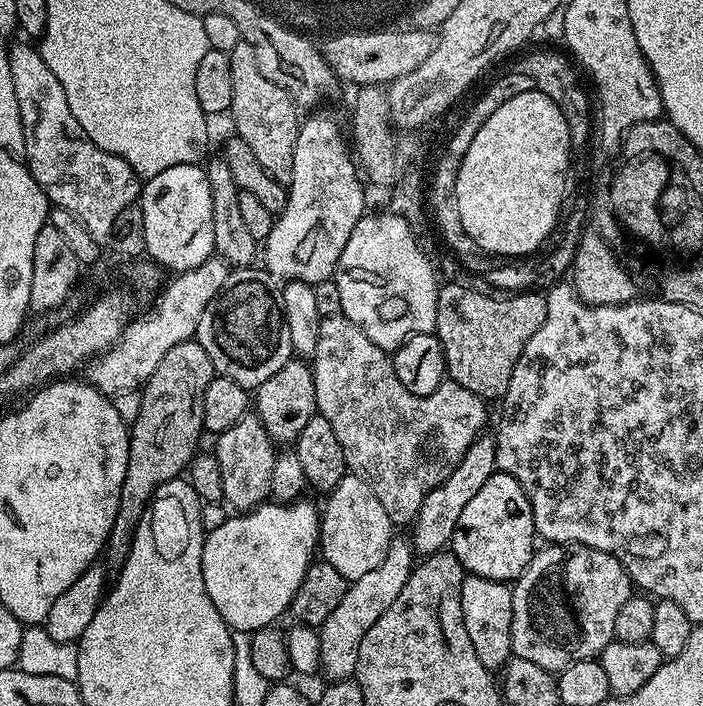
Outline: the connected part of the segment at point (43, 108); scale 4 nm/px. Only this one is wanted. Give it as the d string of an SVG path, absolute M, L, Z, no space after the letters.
M13 43L8 49L10 78L14 78L14 94L18 98L18 110L22 114L24 131L23 159L28 173L42 186L49 201L62 210L70 210L96 240L106 242L114 218L118 218L126 206L137 203L142 191L142 181L136 171L118 154L110 154L84 136L74 114L70 114L70 102L66 102L66 90L62 90L58 78L40 57L39 47Z

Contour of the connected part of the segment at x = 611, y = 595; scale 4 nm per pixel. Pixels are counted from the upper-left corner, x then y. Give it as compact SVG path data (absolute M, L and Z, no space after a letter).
M552 544L544 546L544 549L537 551L533 555L532 561L526 566L526 570L514 582L512 588L512 601L514 602L514 622L512 623L512 655L518 658L526 658L526 662L534 662L538 666L545 668L547 672L556 674L567 664L573 664L579 660L590 660L599 657L605 646L614 639L614 626L622 606L634 595L634 585L628 576L628 571L618 562L616 556L606 554L602 550L588 548L585 544Z

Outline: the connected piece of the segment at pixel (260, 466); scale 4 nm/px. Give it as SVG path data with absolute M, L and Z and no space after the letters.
M246 414L230 430L215 437L214 455L222 470L223 503L229 509L243 514L257 508L271 497L270 470L274 466L278 452L266 434L262 422L255 414Z

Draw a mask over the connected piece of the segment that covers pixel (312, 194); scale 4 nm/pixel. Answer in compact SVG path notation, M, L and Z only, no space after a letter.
M312 116L300 124L300 133L294 146L294 174L292 183L287 185L288 201L275 217L270 234L262 244L262 260L268 263L267 271L273 277L284 282L297 280L313 286L323 280L333 279L338 258L342 258L342 250L346 250L346 241L350 239L350 230L354 230L366 212L364 188L360 185L359 175L357 161L349 145L348 148L344 145L339 126L330 117Z

